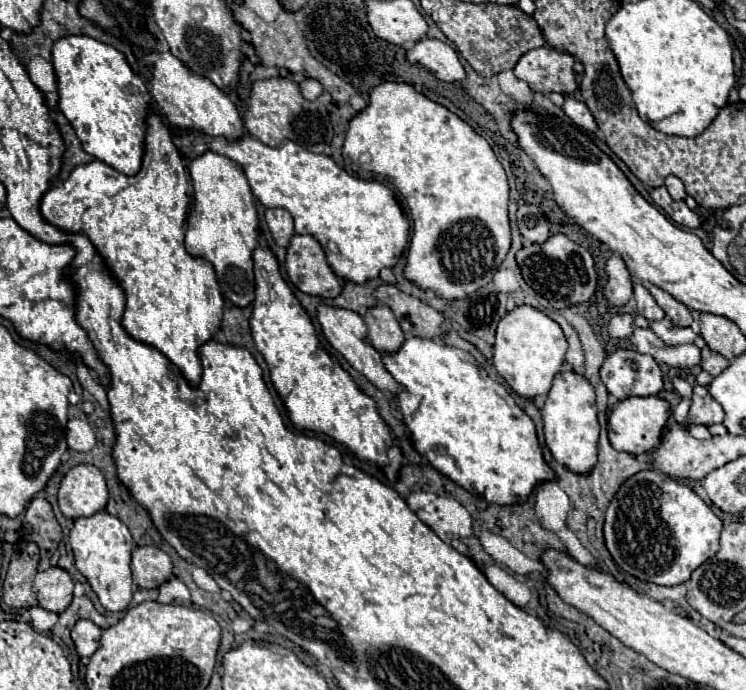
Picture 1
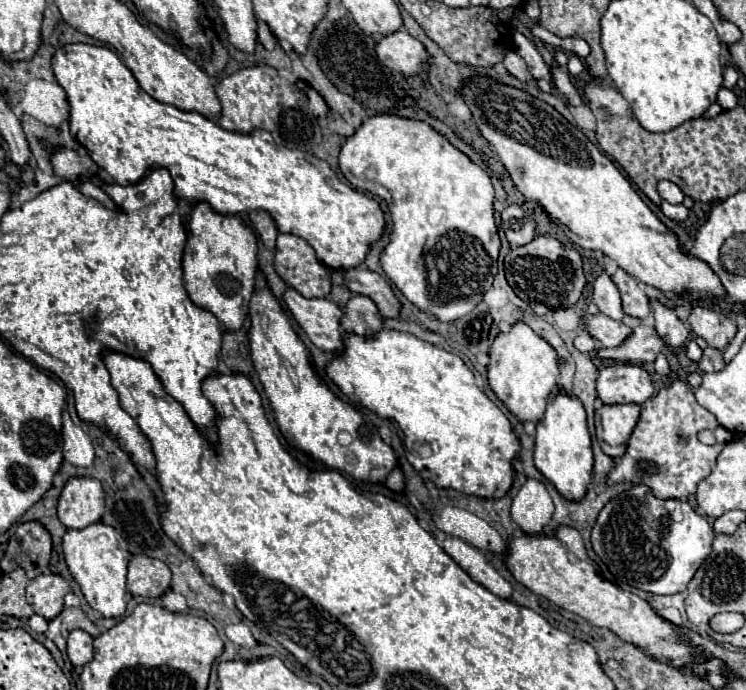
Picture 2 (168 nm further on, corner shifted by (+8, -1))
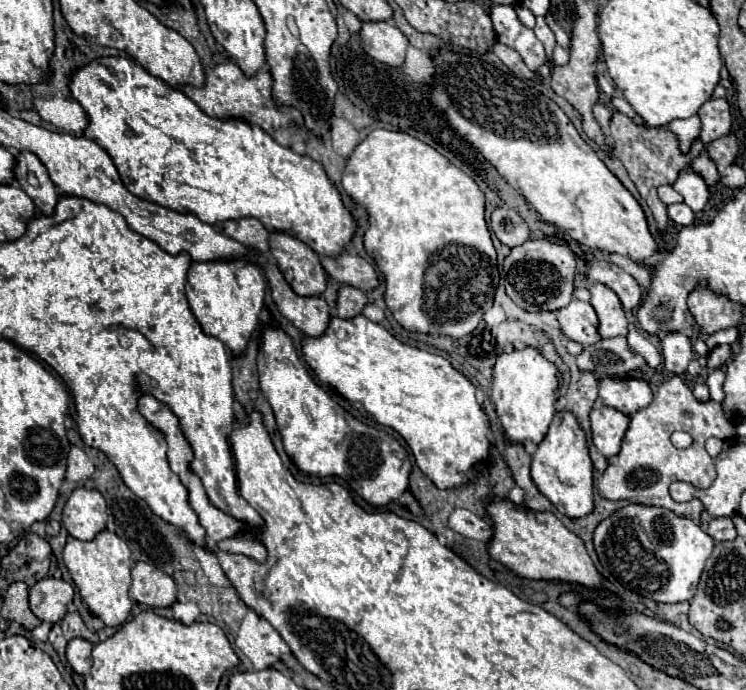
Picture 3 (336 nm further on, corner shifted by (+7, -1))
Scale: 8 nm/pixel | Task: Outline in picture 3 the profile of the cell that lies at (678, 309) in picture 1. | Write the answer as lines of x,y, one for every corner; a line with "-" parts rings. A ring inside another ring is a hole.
669,333
661,341
661,353
663,353
663,367
671,375
685,375
687,365
693,357
693,347
683,333

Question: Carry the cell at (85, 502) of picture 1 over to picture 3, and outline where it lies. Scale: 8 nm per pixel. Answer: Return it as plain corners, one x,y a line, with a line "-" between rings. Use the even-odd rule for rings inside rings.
75,489
63,509
63,525
79,541
91,541
105,529
107,505
97,489

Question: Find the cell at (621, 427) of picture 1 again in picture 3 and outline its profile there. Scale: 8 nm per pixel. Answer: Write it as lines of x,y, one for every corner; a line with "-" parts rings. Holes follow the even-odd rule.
595,405
591,411
591,433
595,447
607,459
615,457
621,449
623,435
629,427
629,417
605,405

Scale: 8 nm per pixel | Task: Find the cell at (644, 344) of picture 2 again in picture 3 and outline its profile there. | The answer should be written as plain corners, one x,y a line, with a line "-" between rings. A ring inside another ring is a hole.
613,337
613,339
601,339
589,347
585,347
577,355
577,367
579,371
591,371
601,377
627,377
631,371
637,371
645,365
643,357
637,355
629,345
625,337

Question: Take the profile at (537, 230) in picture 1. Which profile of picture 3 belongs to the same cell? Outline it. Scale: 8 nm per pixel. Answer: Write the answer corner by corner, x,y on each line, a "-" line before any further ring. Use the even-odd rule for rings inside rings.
497,207
491,213
491,229
497,235
497,239
507,247
517,247
529,237
527,223
513,209

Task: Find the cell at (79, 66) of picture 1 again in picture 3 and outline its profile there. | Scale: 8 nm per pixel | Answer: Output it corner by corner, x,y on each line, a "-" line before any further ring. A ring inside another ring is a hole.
103,57
103,59
91,61
89,65
85,65
85,67
81,67
79,71
73,73
69,87
71,87
73,99
77,99
77,101
81,103
81,107
83,107
83,109
87,111
87,115
89,115
89,125
87,125
87,129
85,129
83,135
85,135
87,139
93,139
93,141
99,143
101,147
105,147
105,151
111,155
111,159
113,159
113,163
115,163
115,167
117,167
117,171
119,171
119,175
121,175
121,181
125,183
125,187
127,187
133,195
137,195
137,197
141,197
141,199
147,199
147,201
153,201
153,203
163,205
163,207
173,209
173,211
181,211
181,213
193,211
201,221
205,221
205,223
209,223
209,225
215,225
215,223
227,221
227,219
255,217
255,219
259,219
259,221
263,223
263,227
265,227
267,231
289,233
289,235
297,237
299,241
303,241
307,247
311,247
319,257
335,257
335,255
339,255
339,253
351,243
351,237
353,237
353,233
355,233
355,219
353,219
353,217
349,215
349,211
345,209
339,191
337,191
335,185
327,179
323,167
321,167
317,161
313,161
313,159
309,159
309,157
305,157
305,155
293,153
289,147
281,147
281,145
275,143
275,141
271,139
271,135
267,135
261,127
253,125
253,129
251,129
251,125
245,123
245,121
241,121
241,119
215,119
215,117
209,117
209,115
203,113
181,89
171,87
169,83
161,81
159,77
149,75
139,63
135,63
135,61
131,61
131,59
125,59
125,57

